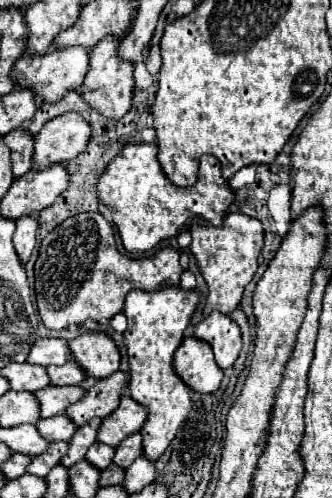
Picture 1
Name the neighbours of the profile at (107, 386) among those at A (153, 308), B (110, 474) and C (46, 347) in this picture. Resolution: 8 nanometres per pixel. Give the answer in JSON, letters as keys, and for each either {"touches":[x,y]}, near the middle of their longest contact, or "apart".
{"A":{"touches":[127,382]},"B":"apart","C":"apart"}

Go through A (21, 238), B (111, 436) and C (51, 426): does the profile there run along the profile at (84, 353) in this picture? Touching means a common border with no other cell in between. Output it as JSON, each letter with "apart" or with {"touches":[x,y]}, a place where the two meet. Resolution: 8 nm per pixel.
{"A":"apart","B":"apart","C":"apart"}

